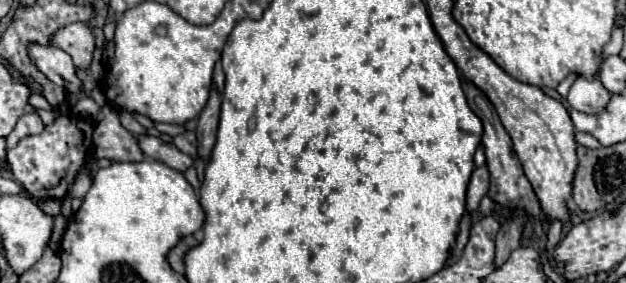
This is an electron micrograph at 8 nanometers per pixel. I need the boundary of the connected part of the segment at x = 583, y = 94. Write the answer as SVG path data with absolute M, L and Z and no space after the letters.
M578 77L572 83L566 101L572 109L594 115L600 109L604 109L604 105L610 101L610 93L604 89L604 85L598 79Z

